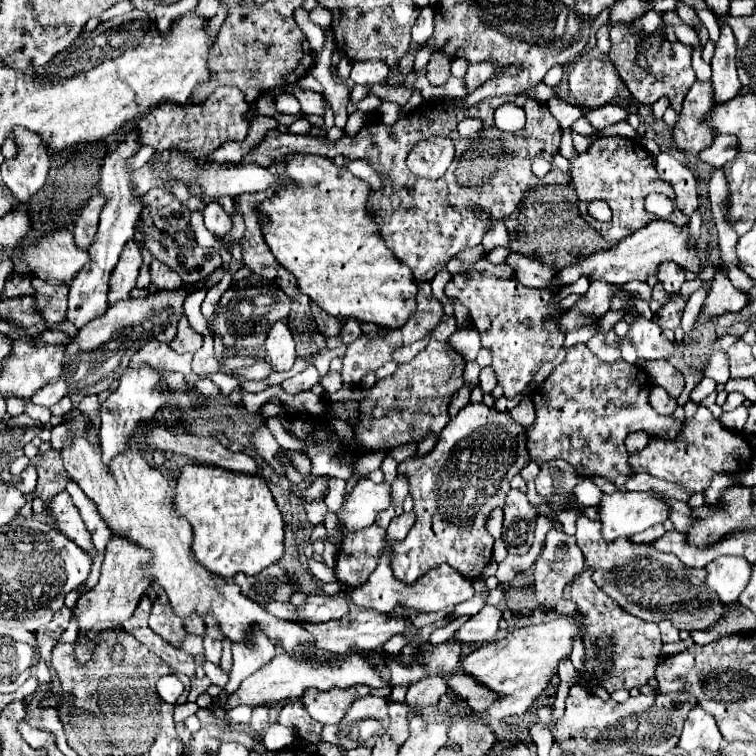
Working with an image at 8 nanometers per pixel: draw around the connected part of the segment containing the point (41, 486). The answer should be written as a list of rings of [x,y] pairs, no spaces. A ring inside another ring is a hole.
[[[48,450],[40,464],[37,466],[38,480],[36,490],[32,496],[44,500],[44,516],[52,516],[50,500],[66,490],[66,482],[70,482],[68,472],[62,466],[62,452],[60,450]]]

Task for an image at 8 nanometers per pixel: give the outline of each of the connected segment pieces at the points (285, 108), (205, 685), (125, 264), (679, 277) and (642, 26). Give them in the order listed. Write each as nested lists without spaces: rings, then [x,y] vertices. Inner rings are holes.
[[[282,92],[275,98],[275,108],[278,112],[284,112],[284,114],[296,114],[296,108],[298,108],[298,100],[294,94],[288,94],[288,92]]]
[[[207,676],[203,677],[200,680],[197,680],[197,678],[193,678],[191,680],[191,689],[187,696],[187,701],[196,702],[198,696],[206,692],[211,684],[212,683]]]
[[[126,242],[126,248],[122,250],[122,256],[111,273],[108,304],[116,304],[118,300],[130,298],[130,290],[136,286],[140,266],[142,266],[142,252],[138,244]]]
[[[674,262],[660,264],[660,268],[656,272],[656,278],[658,278],[658,282],[664,284],[664,290],[668,294],[676,294],[680,290],[680,286],[684,284],[684,280],[686,280],[684,278],[684,268],[674,264]]]
[[[646,12],[642,18],[632,22],[632,32],[654,32],[662,24],[662,14],[660,12]]]

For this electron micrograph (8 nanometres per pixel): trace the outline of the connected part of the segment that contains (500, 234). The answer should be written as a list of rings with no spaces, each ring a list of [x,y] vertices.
[[[474,208],[474,216],[482,216],[482,220],[488,222],[488,230],[482,238],[482,246],[486,252],[496,248],[496,246],[508,244],[508,230],[506,230],[504,220],[494,220],[494,216],[490,216],[490,212],[486,212],[482,208]]]

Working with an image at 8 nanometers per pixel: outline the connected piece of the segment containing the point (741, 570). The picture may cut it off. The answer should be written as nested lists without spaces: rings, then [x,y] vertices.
[[[720,556],[706,564],[706,586],[716,592],[720,602],[738,600],[750,578],[750,562],[738,556]]]

